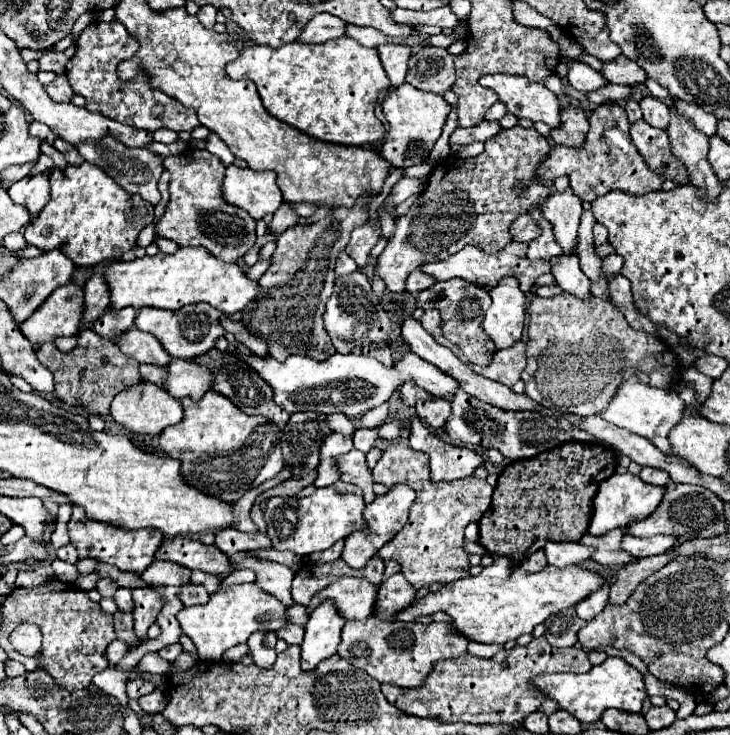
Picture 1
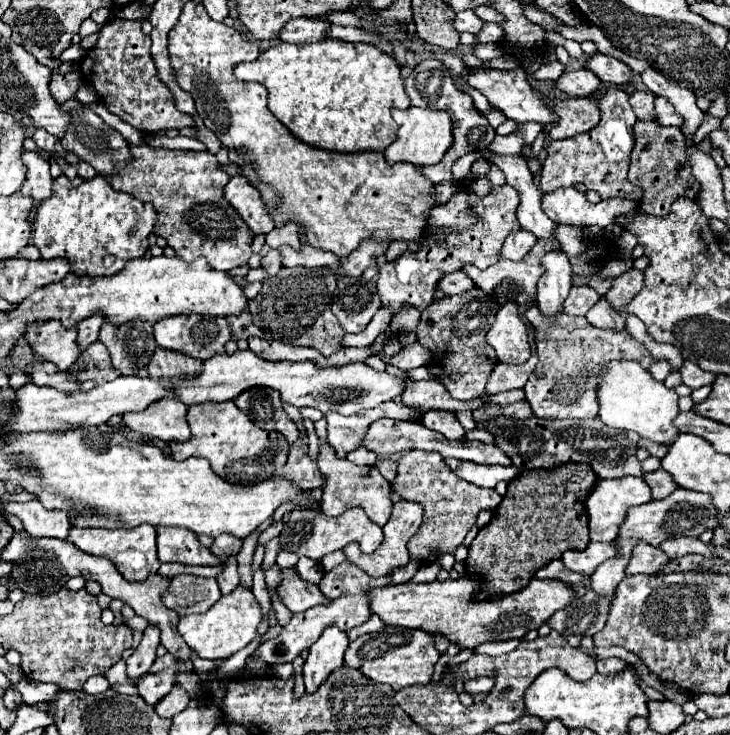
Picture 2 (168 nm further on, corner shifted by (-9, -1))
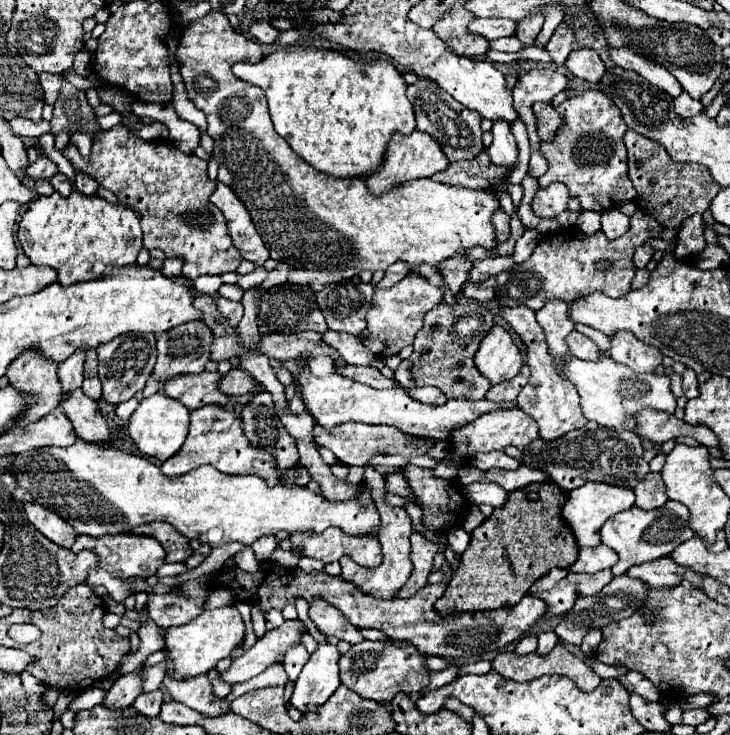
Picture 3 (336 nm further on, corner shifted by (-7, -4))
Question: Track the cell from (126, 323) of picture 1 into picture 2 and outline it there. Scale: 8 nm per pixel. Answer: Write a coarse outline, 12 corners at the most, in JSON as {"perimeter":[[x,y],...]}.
{"perimeter":[[103,323],[111,367],[137,375],[157,349],[153,325]]}

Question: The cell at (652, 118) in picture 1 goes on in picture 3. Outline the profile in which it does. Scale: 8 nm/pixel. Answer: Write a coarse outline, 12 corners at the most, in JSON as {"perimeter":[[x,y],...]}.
{"perimeter":[[687,92],[675,98],[675,114],[687,120],[703,110],[699,100]]}

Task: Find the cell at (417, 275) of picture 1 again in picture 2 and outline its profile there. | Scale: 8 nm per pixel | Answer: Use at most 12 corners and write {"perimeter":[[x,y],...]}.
{"perimeter":[[455,271],[439,281],[445,295],[459,295],[473,289],[475,283]]}

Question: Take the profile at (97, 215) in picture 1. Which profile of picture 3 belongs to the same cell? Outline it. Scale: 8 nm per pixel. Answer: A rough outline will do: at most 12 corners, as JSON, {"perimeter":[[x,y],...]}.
{"perimeter":[[73,190],[35,198],[19,222],[33,264],[61,284],[135,264],[141,216]]}

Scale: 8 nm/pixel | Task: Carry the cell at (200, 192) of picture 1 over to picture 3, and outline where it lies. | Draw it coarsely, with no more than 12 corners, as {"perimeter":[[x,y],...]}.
{"perimeter":[[123,124],[63,154],[141,214],[191,280],[241,254],[207,162]]}

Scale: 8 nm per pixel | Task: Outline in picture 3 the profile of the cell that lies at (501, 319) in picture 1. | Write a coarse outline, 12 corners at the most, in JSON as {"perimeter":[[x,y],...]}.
{"perimeter":[[495,324],[475,364],[491,384],[523,366],[513,336]]}

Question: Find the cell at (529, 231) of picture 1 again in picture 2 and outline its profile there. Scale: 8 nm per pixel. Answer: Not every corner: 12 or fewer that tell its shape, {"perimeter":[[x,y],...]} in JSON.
{"perimeter":[[521,229],[505,239],[501,259],[521,261],[535,235]]}

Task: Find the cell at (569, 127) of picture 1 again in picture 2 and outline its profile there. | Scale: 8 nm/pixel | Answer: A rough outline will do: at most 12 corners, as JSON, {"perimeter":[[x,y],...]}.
{"perimeter":[[591,97],[557,101],[551,139],[569,139],[599,123]]}

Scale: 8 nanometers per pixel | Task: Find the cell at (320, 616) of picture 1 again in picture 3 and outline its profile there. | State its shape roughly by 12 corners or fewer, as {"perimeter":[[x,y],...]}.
{"perimeter":[[296,599],[299,620],[319,644],[303,666],[291,704],[301,712],[327,702],[341,684],[335,644]]}

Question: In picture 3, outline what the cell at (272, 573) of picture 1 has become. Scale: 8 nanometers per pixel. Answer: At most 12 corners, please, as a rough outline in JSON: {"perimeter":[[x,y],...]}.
{"perimeter":[[321,598],[309,604],[309,618],[325,636],[351,644],[363,640],[337,608]]}

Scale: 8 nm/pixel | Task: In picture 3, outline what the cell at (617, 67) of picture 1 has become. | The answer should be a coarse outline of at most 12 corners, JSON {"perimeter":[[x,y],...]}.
{"perimeter":[[589,48],[571,52],[565,66],[573,76],[599,82],[607,72]]}

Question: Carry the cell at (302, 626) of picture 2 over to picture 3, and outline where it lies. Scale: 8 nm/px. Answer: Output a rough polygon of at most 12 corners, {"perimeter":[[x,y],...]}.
{"perimeter":[[285,620],[243,656],[221,678],[235,684],[273,666],[301,644],[307,626]]}

